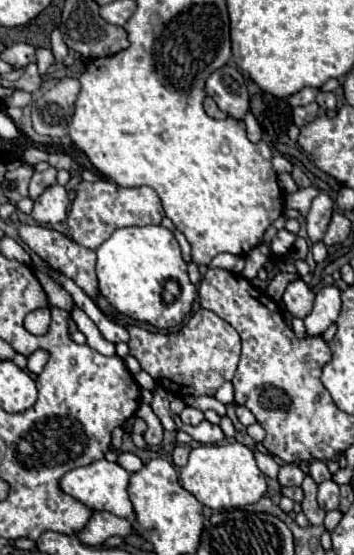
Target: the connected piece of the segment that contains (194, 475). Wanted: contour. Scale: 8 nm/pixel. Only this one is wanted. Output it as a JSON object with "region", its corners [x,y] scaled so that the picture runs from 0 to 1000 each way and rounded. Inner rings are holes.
{"region":[[[678,796],[576,800],[537,811],[531,836],[508,843],[508,872],[588,915],[678,915],[723,908],[751,890],[751,858],[723,840],[718,818]]]}

